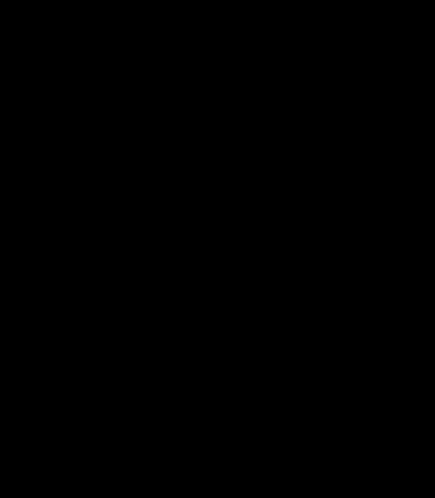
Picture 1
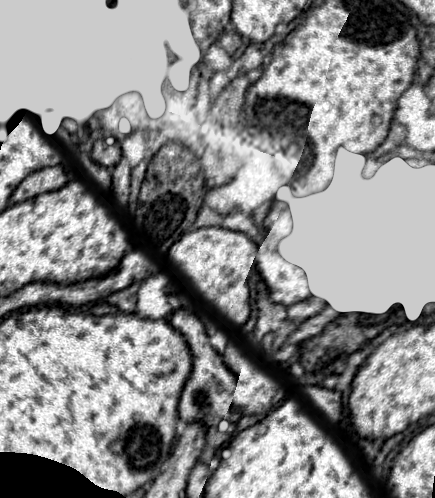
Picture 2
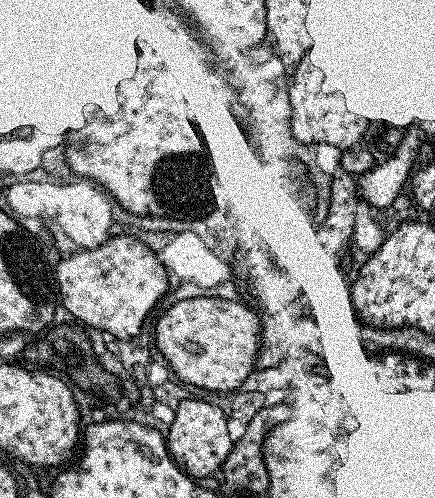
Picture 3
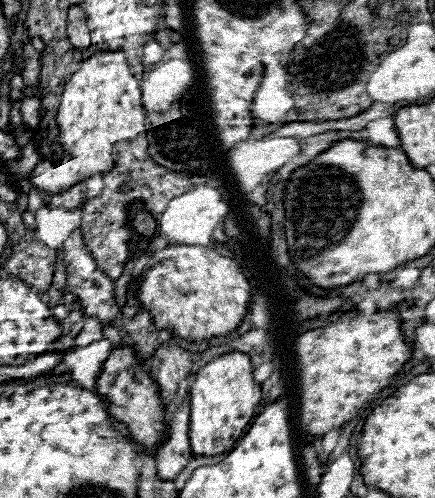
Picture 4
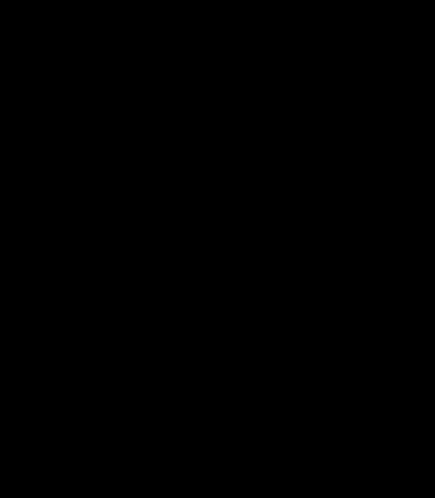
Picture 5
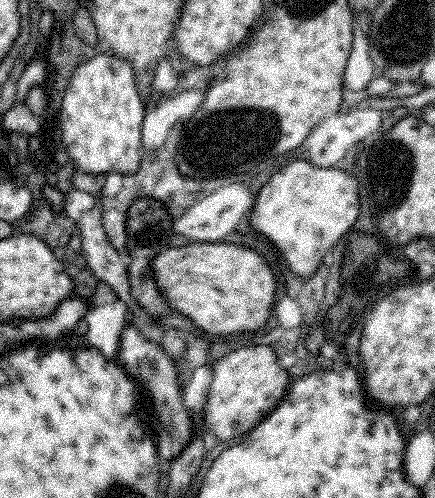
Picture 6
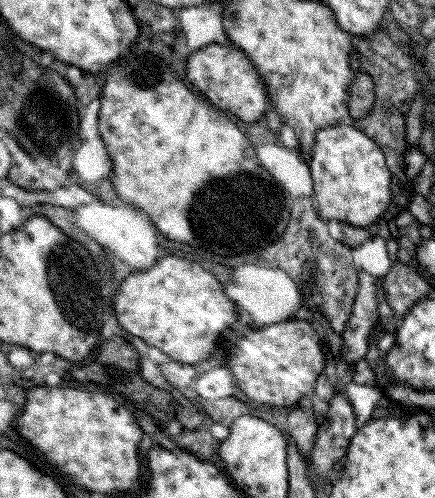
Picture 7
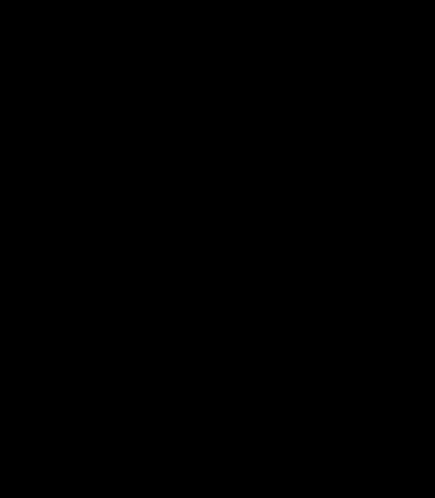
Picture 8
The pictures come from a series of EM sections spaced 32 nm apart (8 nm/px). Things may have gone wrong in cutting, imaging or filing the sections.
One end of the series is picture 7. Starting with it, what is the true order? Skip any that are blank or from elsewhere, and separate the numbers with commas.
7, 4, 6, 3, 2

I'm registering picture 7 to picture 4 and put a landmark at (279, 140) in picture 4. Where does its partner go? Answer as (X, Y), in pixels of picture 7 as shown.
(87, 207)

